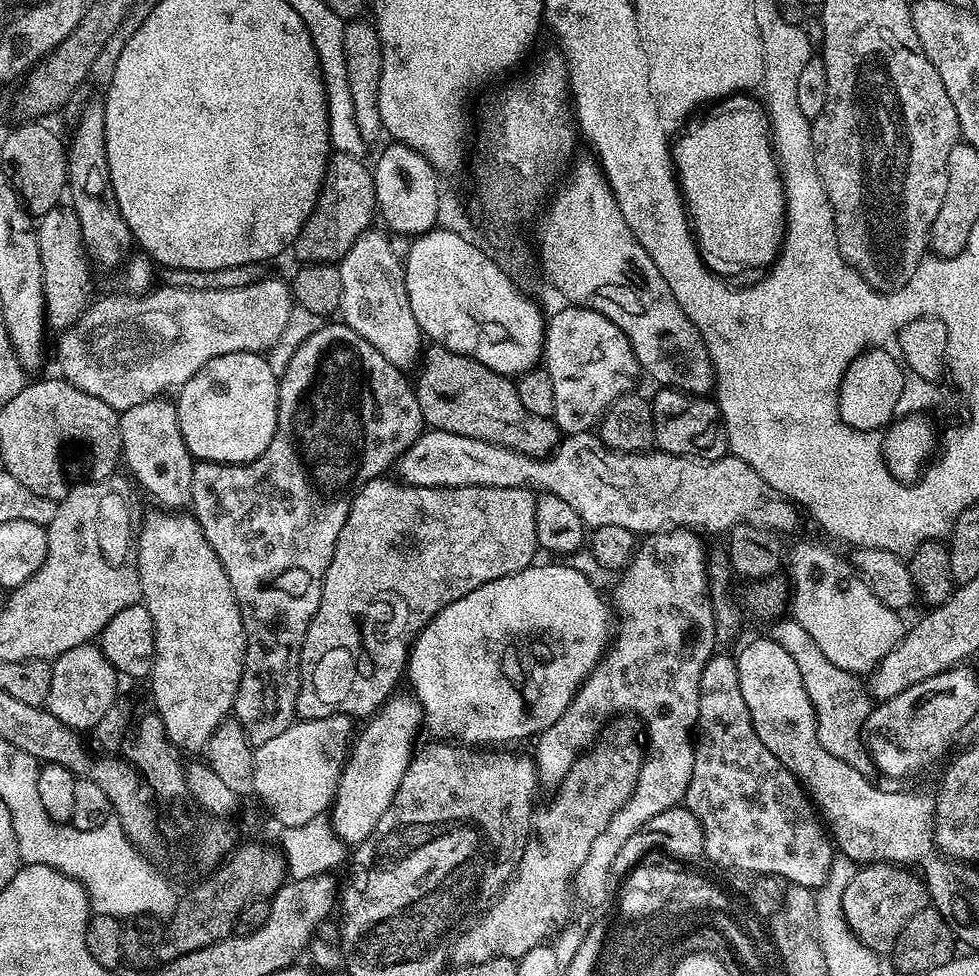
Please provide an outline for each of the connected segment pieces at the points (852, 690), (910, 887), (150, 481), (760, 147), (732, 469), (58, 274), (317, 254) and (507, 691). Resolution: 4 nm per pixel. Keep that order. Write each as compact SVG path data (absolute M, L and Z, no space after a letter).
M790 616L773 621L769 628L769 639L778 642L784 650L789 651L790 658L797 663L798 670L801 671L803 685L814 706L819 742L830 754L840 758L847 765L854 766L864 776L871 777L875 773L875 764L863 735L864 724L874 704L863 679L857 673L832 664L822 654L814 638L810 637L801 624Z
M865 864L857 867L842 896L842 910L850 930L866 947L883 950L892 946L914 914L929 907L928 887L915 871L894 864Z
M157 398L147 400L130 410L119 413L120 418L120 442L122 445L122 460L132 471L131 479L140 483L140 488L153 500L153 505L164 510L184 510L192 503L192 469L194 461L188 453L188 448L182 438L182 430L178 426L176 406L171 399Z
M737 94L713 103L701 120L694 121L677 140L675 137L670 148L674 175L683 193L696 246L704 264L721 278L767 269L775 264L780 245L784 243L786 201L782 172L774 155L765 105L754 97L752 94Z
M428 430L400 455L394 465L394 472L405 484L427 488L461 488L477 484L549 492L562 498L566 506L578 510L589 529L598 526L626 526L626 530L637 534L655 534L670 532L674 528L686 528L701 533L727 534L735 524L749 524L785 534L784 532L798 527L800 516L802 517L797 505L769 488L767 482L742 458L729 454L717 460L697 460L695 456L679 456L659 450L620 452L616 448L607 448L592 430L573 436L565 435L549 456L542 457L527 456L525 452L518 452L514 448L503 448L500 444L491 444L462 434Z
M57 206L50 209L45 216L39 217L36 224L36 237L38 238L38 254L42 254L42 286L44 287L44 319L47 327L67 330L85 310L93 299L92 278L88 274L90 260L84 250L82 238L82 225L78 222L78 214L70 206Z
M337 151L331 153L320 197L290 249L291 255L296 255L301 265L339 262L358 242L361 234L373 227L372 219L375 221L378 216L376 183L371 167L363 163L365 161L358 156Z
M534 562L529 568L518 570L506 578L486 582L478 586L478 590L470 590L470 594L458 598L458 602L450 602L450 606L443 608L430 623L425 624L413 640L408 653L406 680L412 683L411 695L415 696L422 706L426 728L437 732L440 735L437 737L451 738L464 746L498 746L501 745L498 743L508 740L524 740L527 736L539 737L541 732L546 731L558 718L562 718L562 714L576 697L576 691L608 651L614 636L614 608L609 601L608 604L604 601L605 593L591 584L578 570L574 570L571 563L540 563Z

